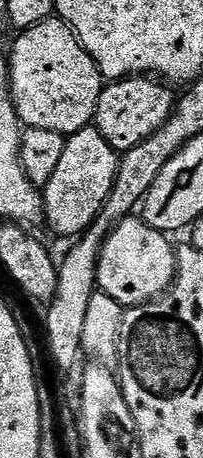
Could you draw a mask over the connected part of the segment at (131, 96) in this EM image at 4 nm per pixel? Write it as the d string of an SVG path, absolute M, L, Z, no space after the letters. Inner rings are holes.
M130 76L126 80L109 83L101 87L94 126L117 154L129 152L134 146L146 142L150 134L168 121L174 107L171 90L167 83L148 76Z

